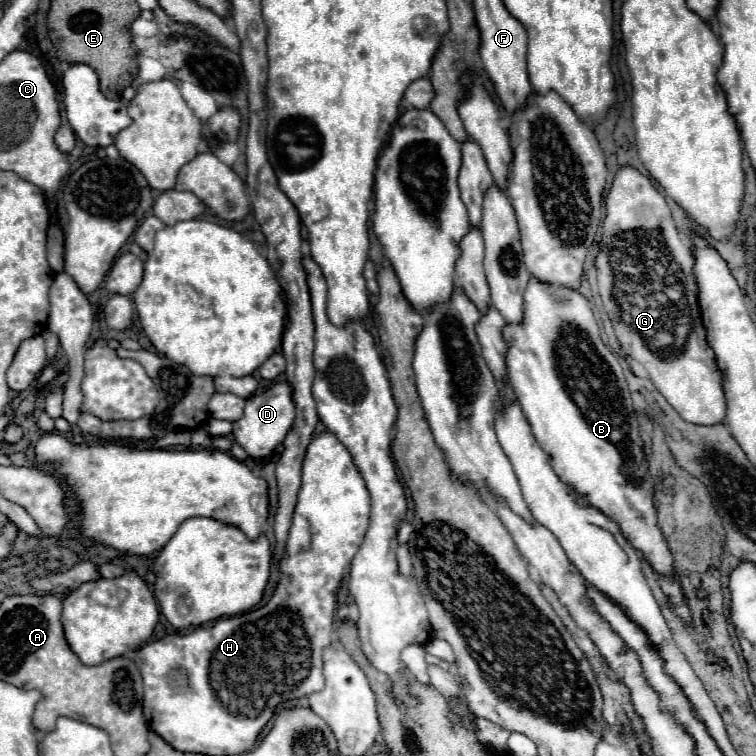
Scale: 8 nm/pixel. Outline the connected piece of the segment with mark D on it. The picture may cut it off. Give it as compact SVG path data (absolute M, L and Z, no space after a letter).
M277 382L263 394L247 398L245 414L233 422L233 438L241 448L245 448L245 452L251 458L265 458L275 450L277 444L283 442L285 434L291 430L293 420L295 420L295 402L291 400L291 386L287 382Z

